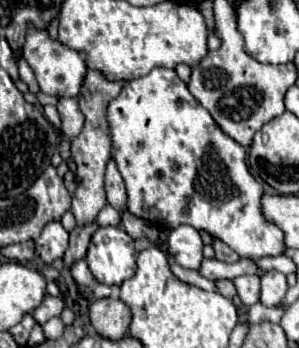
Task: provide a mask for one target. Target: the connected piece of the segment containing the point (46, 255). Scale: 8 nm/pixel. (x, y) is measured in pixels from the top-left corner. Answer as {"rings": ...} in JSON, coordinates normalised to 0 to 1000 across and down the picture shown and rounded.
{"rings":[[[194,632],[154,644],[134,684],[120,690],[120,724],[134,730],[134,741],[154,759],[167,759],[174,747],[207,741],[221,713],[227,713],[227,667],[214,661],[214,649]]]}

